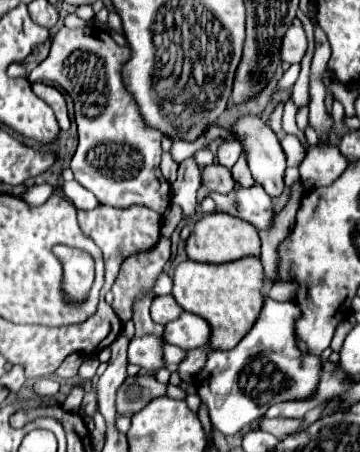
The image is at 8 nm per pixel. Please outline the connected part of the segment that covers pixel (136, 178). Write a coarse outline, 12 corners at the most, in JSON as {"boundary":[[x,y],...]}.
{"boundary":[[62,27],[28,76],[74,101],[74,179],[164,213],[162,133],[122,85],[130,49]]}

